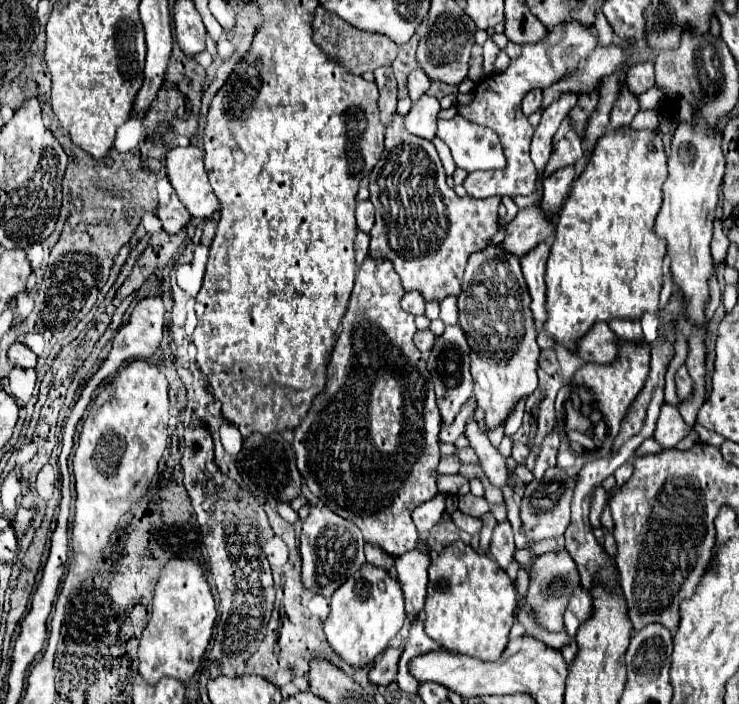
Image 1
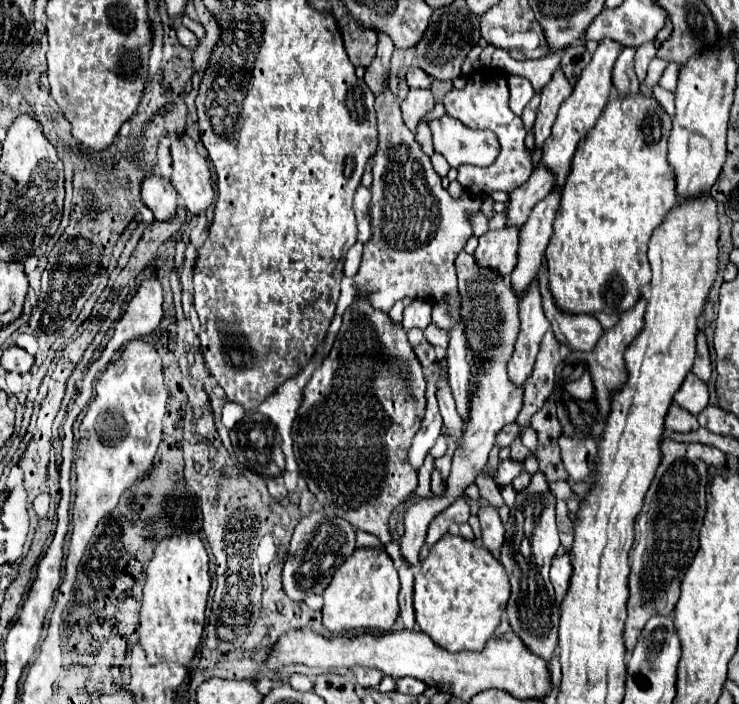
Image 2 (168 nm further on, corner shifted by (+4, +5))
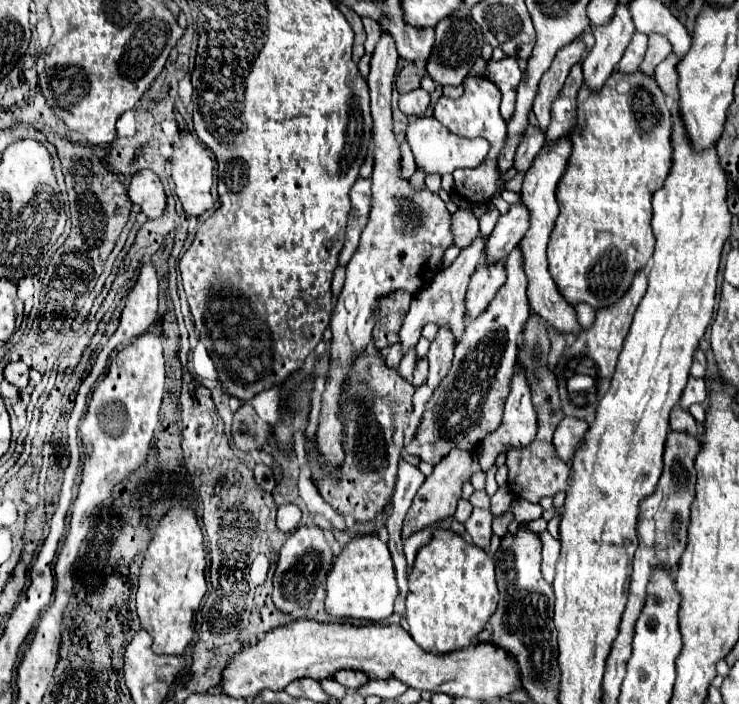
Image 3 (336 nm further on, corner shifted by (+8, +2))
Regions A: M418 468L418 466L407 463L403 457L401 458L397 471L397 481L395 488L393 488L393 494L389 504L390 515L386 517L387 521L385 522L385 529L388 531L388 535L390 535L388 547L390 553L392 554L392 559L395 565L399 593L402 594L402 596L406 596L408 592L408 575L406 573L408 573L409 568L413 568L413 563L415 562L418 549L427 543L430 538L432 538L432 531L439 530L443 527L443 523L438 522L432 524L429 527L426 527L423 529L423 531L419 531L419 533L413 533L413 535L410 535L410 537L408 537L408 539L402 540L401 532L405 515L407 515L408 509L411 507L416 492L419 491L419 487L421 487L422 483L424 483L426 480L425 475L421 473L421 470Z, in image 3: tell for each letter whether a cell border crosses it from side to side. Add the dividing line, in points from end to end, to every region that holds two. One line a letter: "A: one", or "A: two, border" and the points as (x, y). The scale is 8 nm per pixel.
A: two, border (403, 540), (402, 550), (408, 568)

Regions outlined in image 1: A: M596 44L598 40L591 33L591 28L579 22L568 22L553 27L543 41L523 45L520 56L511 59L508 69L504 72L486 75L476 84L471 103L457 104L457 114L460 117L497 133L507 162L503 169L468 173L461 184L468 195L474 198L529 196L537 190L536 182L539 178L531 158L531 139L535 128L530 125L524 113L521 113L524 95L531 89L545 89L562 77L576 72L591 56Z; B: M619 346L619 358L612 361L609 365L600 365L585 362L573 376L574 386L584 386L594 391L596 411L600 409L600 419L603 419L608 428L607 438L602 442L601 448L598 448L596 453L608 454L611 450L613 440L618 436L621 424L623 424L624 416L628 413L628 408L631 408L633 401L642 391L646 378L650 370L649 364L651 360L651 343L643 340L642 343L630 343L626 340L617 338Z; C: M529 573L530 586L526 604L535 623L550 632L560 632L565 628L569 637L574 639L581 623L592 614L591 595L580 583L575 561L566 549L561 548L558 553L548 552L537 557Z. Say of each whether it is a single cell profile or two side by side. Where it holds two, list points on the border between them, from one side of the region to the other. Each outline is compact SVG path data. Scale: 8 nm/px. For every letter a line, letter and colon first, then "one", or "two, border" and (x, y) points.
A: one
B: one
C: two, border (581, 584), (572, 591), (563, 612), (563, 625), (565, 627)

